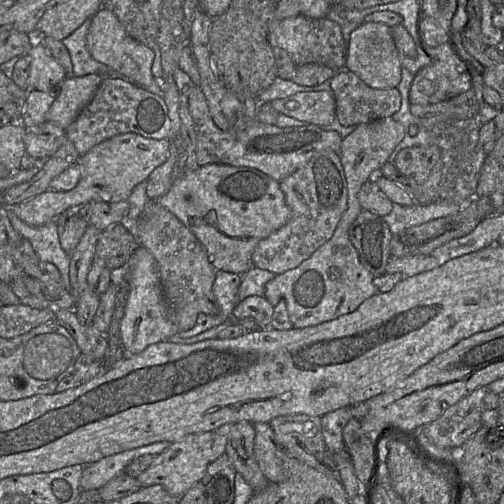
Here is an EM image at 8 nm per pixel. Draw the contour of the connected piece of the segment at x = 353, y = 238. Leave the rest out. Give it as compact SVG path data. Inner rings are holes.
M364 209L349 228L349 239L361 263L374 277L386 273L392 236L383 217Z

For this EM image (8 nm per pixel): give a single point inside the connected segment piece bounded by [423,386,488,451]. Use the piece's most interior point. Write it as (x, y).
(459, 422)

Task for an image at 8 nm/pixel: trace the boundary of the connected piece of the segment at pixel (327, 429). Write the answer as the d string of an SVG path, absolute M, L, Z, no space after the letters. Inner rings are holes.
M367 401L339 408L321 417L324 444L331 455L346 451L343 429L352 418L361 420L368 414Z

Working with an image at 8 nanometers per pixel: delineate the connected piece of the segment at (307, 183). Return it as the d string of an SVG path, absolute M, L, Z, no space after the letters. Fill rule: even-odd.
M333 150L317 152L302 168L280 182L291 218L262 239L252 255L254 267L281 274L300 265L334 234L347 207L348 189L339 154Z

